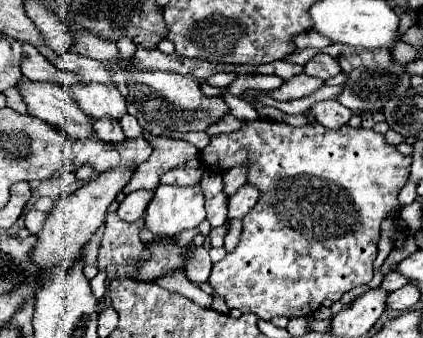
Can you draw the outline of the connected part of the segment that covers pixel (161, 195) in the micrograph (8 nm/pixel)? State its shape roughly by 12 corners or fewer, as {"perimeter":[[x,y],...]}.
{"perimeter":[[159,185],[145,229],[159,239],[205,219],[199,185]]}

